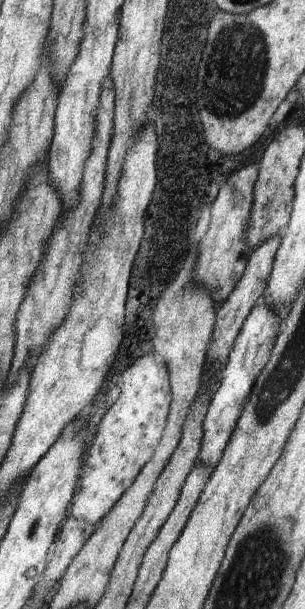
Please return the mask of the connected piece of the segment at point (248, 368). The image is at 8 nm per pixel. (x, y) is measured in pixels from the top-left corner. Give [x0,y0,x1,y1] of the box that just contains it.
[194,300,281,472]

